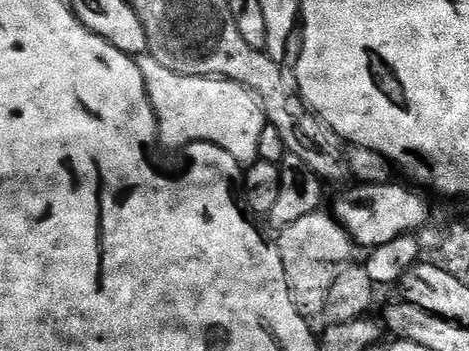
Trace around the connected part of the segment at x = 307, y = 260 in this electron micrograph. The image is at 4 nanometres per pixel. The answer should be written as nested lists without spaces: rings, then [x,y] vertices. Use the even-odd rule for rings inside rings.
[[[320,211],[289,223],[278,234],[277,244],[281,255],[281,264],[285,266],[285,279],[289,283],[289,295],[302,317],[318,318],[325,307],[325,298],[329,296],[329,287],[337,279],[340,269],[352,260],[353,242],[330,212]]]

